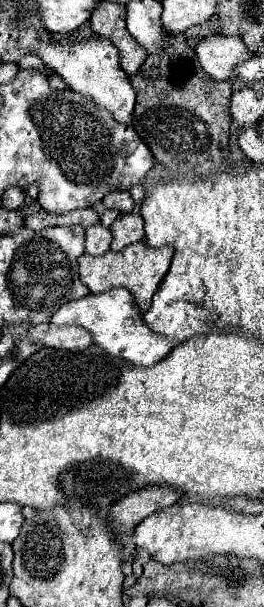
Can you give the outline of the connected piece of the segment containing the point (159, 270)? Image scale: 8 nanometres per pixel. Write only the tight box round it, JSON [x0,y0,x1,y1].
[78,241,174,313]

